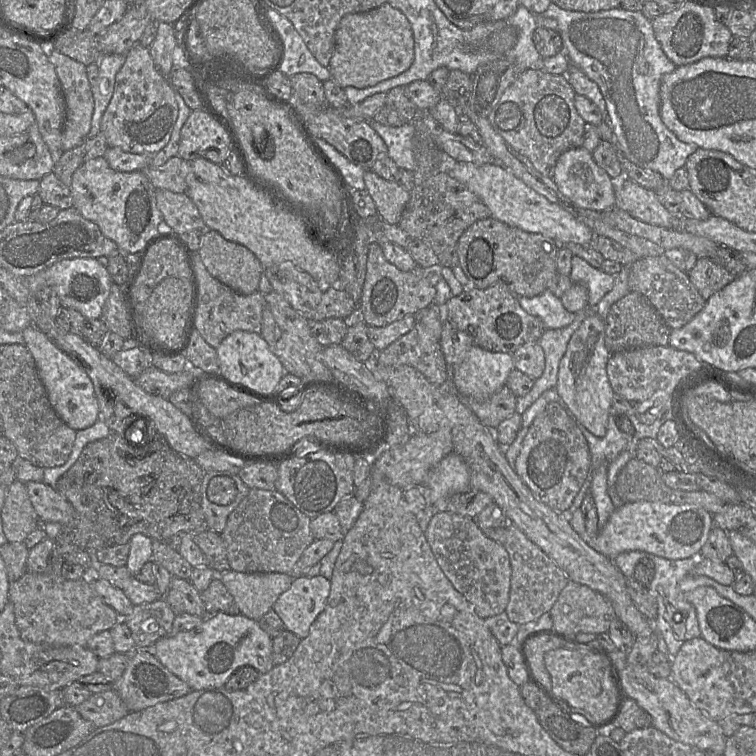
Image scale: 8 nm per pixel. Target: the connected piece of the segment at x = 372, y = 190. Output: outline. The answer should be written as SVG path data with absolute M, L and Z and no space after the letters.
M370 169L365 170L363 179L365 189L376 205L378 216L389 224L398 225L410 192L399 182L383 179Z

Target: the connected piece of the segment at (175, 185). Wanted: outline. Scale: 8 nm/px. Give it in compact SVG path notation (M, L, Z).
M175 156L162 166L149 166L142 171L156 189L186 193L186 177L190 171L190 162Z

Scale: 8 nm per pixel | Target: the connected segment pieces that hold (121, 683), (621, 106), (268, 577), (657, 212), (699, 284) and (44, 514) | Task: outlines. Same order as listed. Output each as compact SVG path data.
M135 650L129 655L128 664L122 676L113 684L129 712L137 712L158 703L180 698L191 691L191 688L164 667L151 654L151 650Z
M553 2L541 15L557 21L557 32L562 38L562 51L566 54L570 65L578 67L598 85L606 104L616 145L622 154L641 168L659 172L668 181L676 170L685 166L687 158L699 147L679 140L661 119L661 80L677 66L666 56L657 41L652 20L647 19L641 11L629 11L622 7L606 11L582 12L562 9Z
M228 570L217 576L233 596L240 614L256 621L273 609L279 596L288 590L293 582L293 577L285 573L246 573Z
M623 178L615 183L615 207L645 223L678 229L678 216L670 213L658 200L655 191Z
M707 257L698 258L688 276L705 300L737 277Z
M45 482L26 483L31 503L43 522L66 523L74 514L72 505L56 488Z

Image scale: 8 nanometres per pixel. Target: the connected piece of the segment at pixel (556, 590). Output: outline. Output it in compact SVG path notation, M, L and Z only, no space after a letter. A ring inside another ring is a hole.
M506 520L505 527L507 537L503 546L509 555L511 566L509 601L505 612L512 622L521 625L549 612L569 579L562 569L516 525Z

